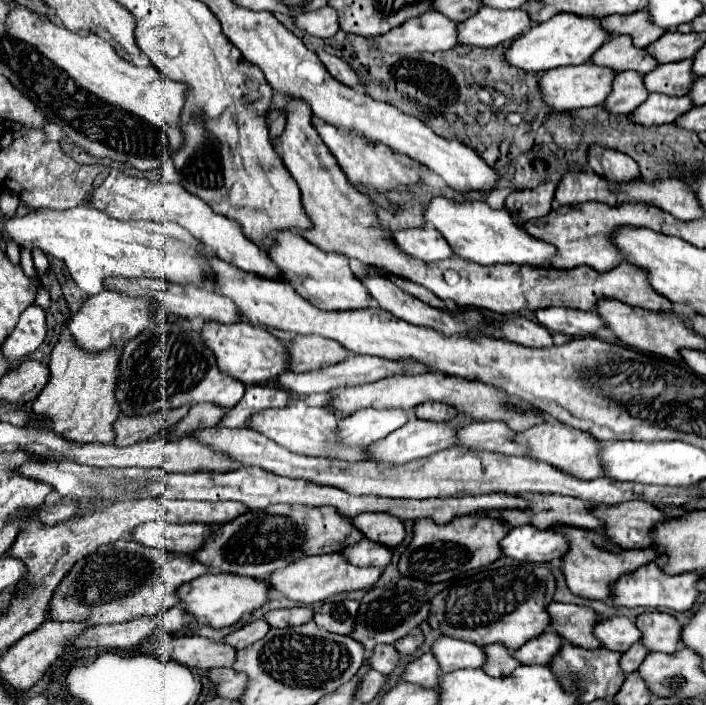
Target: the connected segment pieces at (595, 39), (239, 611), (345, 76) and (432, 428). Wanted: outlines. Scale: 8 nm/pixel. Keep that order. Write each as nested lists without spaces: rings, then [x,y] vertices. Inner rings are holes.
[[[556,14],[548,22],[536,24],[532,30],[522,34],[506,52],[508,64],[528,70],[528,72],[544,72],[570,64],[584,64],[592,58],[592,54],[608,42],[610,32],[600,24],[594,16],[574,16],[574,14]]]
[[[208,572],[180,588],[180,598],[186,610],[194,618],[204,618],[212,628],[224,628],[236,624],[244,614],[252,614],[270,600],[272,586],[266,580],[256,580],[250,576],[230,574],[230,572]]]
[[[320,52],[318,58],[320,58],[320,62],[326,66],[326,70],[328,70],[338,82],[342,82],[342,84],[346,84],[346,86],[350,86],[350,88],[362,90],[358,76],[352,72],[352,68],[350,68],[344,60],[340,60],[338,56],[326,54],[326,52]]]
[[[458,414],[454,420],[446,420],[446,422],[434,422],[434,420],[420,420],[420,418],[410,418],[408,424],[404,424],[402,428],[398,428],[396,432],[392,432],[392,436],[386,436],[380,442],[374,442],[372,452],[376,456],[376,460],[380,462],[390,462],[390,464],[406,464],[410,460],[416,458],[426,458],[430,454],[442,452],[446,448],[452,448],[458,444],[458,432],[464,424],[470,424],[472,418],[466,414]]]

